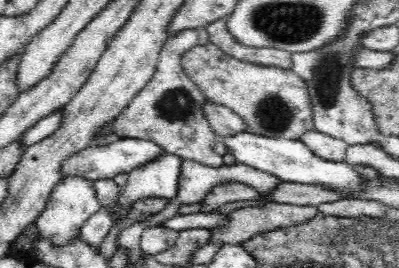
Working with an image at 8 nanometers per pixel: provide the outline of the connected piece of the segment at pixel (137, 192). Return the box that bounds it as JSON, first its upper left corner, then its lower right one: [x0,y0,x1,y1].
[118,151,184,212]

